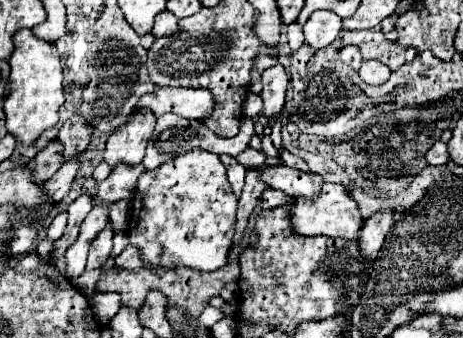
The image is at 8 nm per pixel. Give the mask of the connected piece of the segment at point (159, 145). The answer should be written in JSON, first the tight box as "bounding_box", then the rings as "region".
{"bounding_box":[142,113,254,169],"region":[[[164,113],[162,117],[156,119],[156,129],[154,129],[150,141],[148,141],[146,157],[144,157],[142,163],[144,163],[146,169],[158,169],[158,165],[162,165],[162,163],[170,161],[172,157],[178,157],[178,155],[182,155],[182,153],[186,153],[186,151],[190,151],[190,149],[196,149],[196,147],[206,149],[206,151],[216,153],[216,155],[222,155],[222,153],[226,153],[226,155],[238,155],[238,153],[242,153],[242,151],[248,147],[252,135],[254,135],[254,121],[252,121],[250,117],[242,119],[240,133],[238,133],[236,137],[224,139],[224,137],[214,135],[214,133],[212,133],[204,123],[200,123],[200,121],[184,119],[184,117],[174,115],[174,113]]]}

